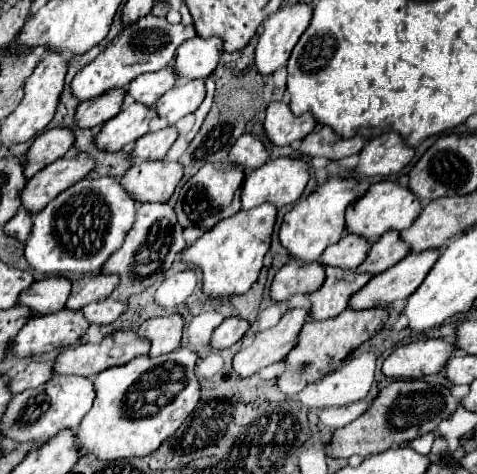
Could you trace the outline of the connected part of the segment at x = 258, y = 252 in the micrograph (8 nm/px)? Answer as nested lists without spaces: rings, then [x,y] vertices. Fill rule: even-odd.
[[[260,205],[256,209],[238,211],[230,219],[220,221],[216,227],[206,231],[194,245],[180,253],[186,267],[194,267],[202,273],[202,291],[208,299],[244,295],[258,279],[264,267],[264,255],[270,249],[270,237],[276,221],[274,205]]]

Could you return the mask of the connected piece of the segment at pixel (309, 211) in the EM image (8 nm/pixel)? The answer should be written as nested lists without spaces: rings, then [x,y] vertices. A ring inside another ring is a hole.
[[[332,177],[328,179],[324,185],[320,185],[312,195],[308,195],[304,201],[296,203],[282,221],[280,227],[280,243],[282,247],[290,253],[292,259],[300,259],[300,261],[316,261],[322,251],[332,245],[338,243],[344,235],[344,211],[350,203],[354,203],[354,179],[340,179],[340,177]]]

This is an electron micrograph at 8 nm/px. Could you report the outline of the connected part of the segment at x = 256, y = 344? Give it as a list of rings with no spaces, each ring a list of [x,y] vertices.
[[[308,309],[288,311],[280,323],[272,329],[258,333],[250,347],[236,353],[232,369],[238,377],[252,377],[256,371],[282,361],[286,353],[296,345],[296,337],[308,317]]]

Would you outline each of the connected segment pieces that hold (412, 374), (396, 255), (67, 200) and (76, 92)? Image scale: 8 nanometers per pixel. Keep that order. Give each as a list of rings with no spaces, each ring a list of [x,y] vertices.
[[[422,339],[398,347],[386,357],[382,373],[392,379],[418,379],[444,369],[458,347],[446,339]]]
[[[396,231],[384,233],[384,237],[380,237],[370,247],[368,257],[362,261],[358,271],[378,275],[378,273],[394,267],[396,263],[400,263],[408,255],[408,251],[410,251],[408,245],[404,245],[404,241],[400,241],[400,235]]]
[[[112,177],[82,179],[62,191],[34,217],[24,257],[34,271],[44,275],[96,273],[120,249],[134,223],[134,213],[136,201]]]
[[[146,15],[134,25],[128,25],[122,29],[118,41],[110,43],[104,53],[100,53],[90,65],[86,65],[70,83],[72,95],[78,101],[88,101],[94,97],[104,95],[110,89],[126,87],[132,79],[136,79],[140,73],[146,71],[158,71],[166,67],[174,59],[174,51],[178,45],[190,37],[194,37],[194,27],[182,27],[182,25],[172,25],[162,17],[152,17]]]

